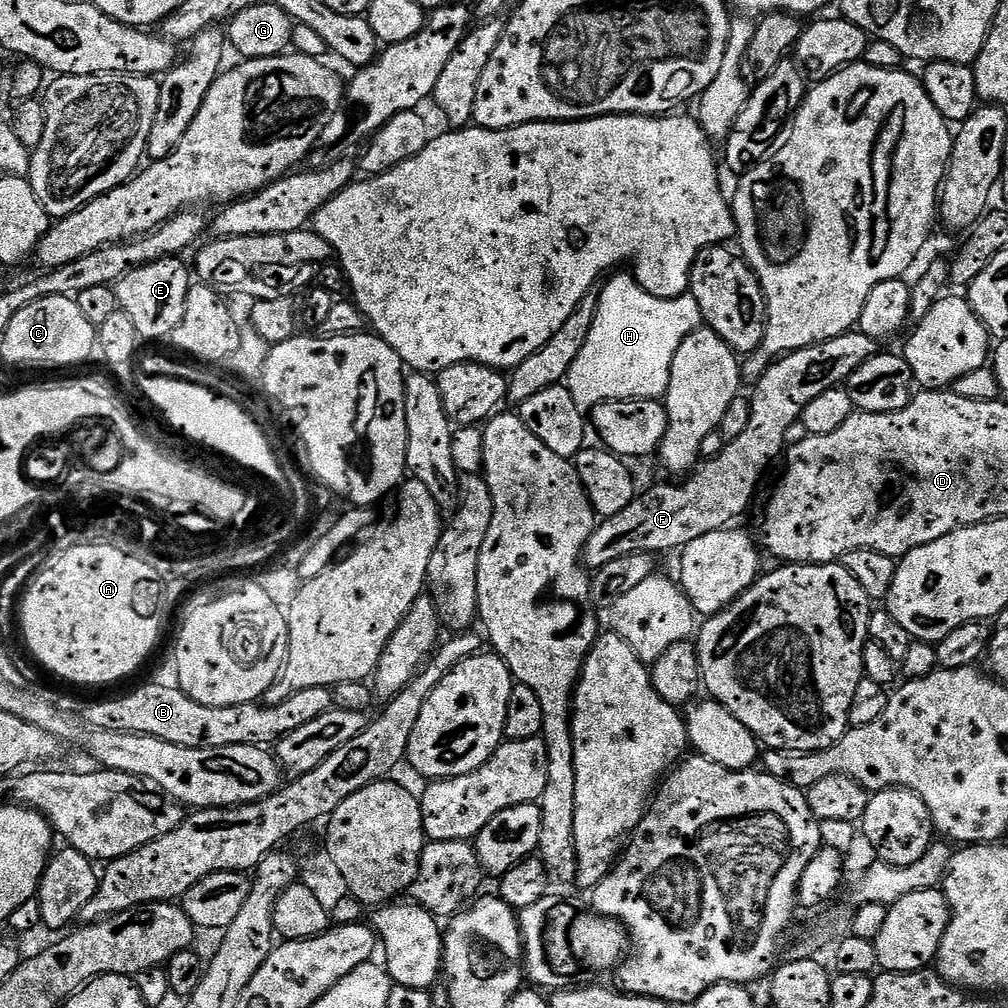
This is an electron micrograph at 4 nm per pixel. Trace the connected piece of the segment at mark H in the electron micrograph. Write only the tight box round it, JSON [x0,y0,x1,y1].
[566,275,702,410]

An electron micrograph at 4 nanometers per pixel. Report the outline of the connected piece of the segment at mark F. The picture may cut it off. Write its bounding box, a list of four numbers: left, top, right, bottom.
[586,330,878,570]

